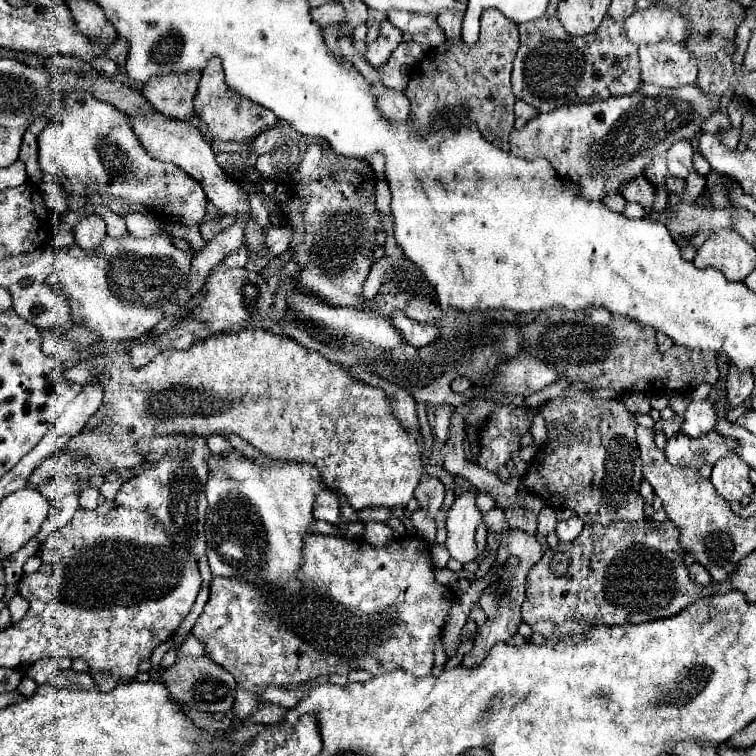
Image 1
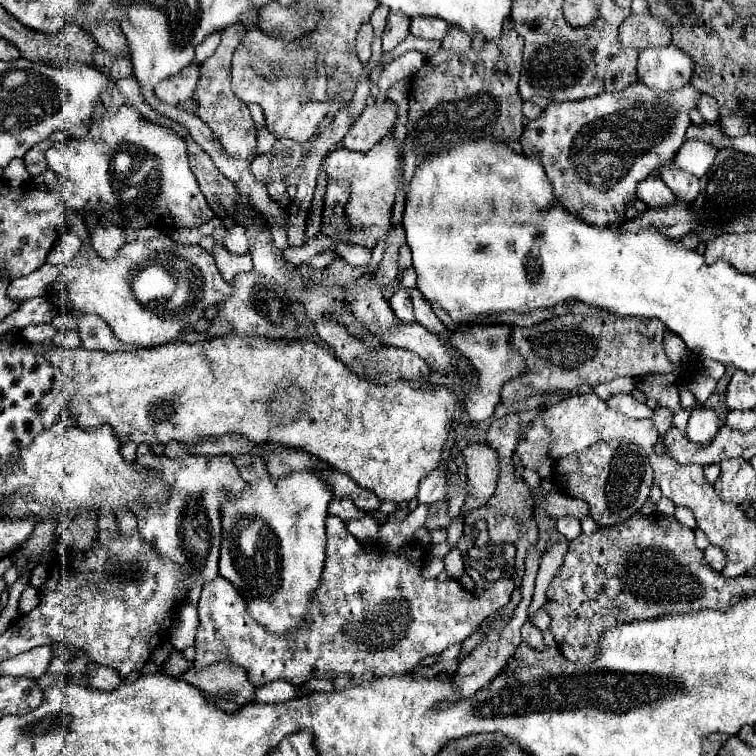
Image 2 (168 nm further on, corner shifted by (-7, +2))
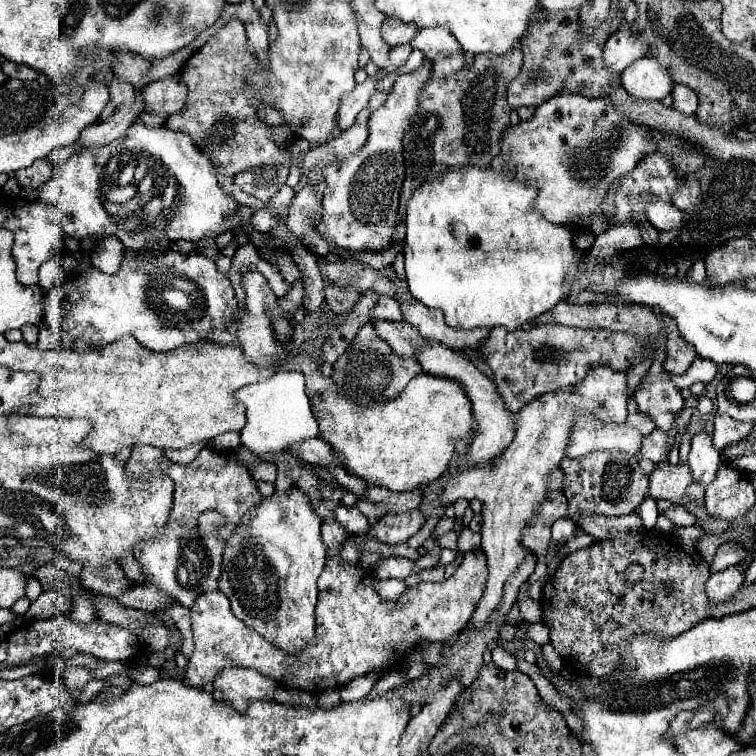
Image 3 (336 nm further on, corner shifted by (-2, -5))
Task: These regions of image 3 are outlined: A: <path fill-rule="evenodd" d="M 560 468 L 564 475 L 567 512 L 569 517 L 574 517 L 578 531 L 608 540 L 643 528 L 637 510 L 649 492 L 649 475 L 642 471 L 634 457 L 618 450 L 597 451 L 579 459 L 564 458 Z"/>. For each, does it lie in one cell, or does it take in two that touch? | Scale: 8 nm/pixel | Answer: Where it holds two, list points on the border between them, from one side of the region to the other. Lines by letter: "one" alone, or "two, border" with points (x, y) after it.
A: two, border (636, 512), (616, 517), (587, 512), (580, 513), (574, 517)

